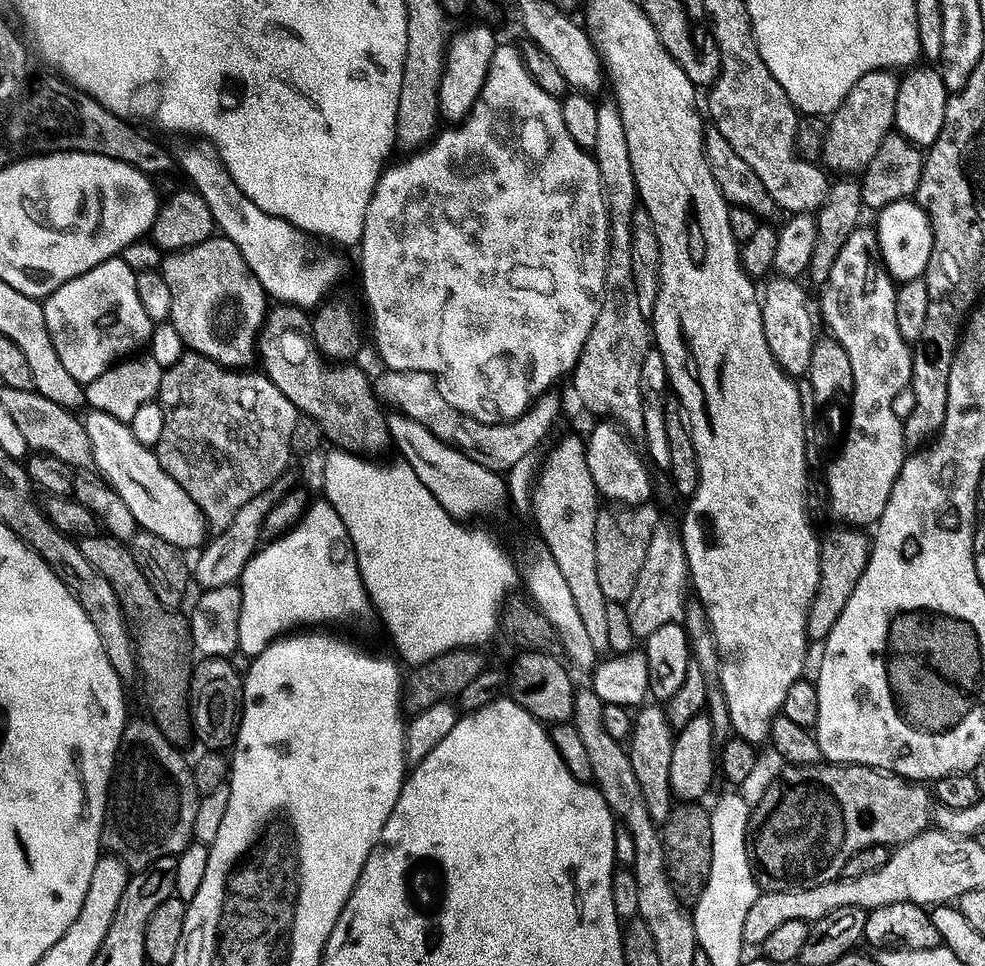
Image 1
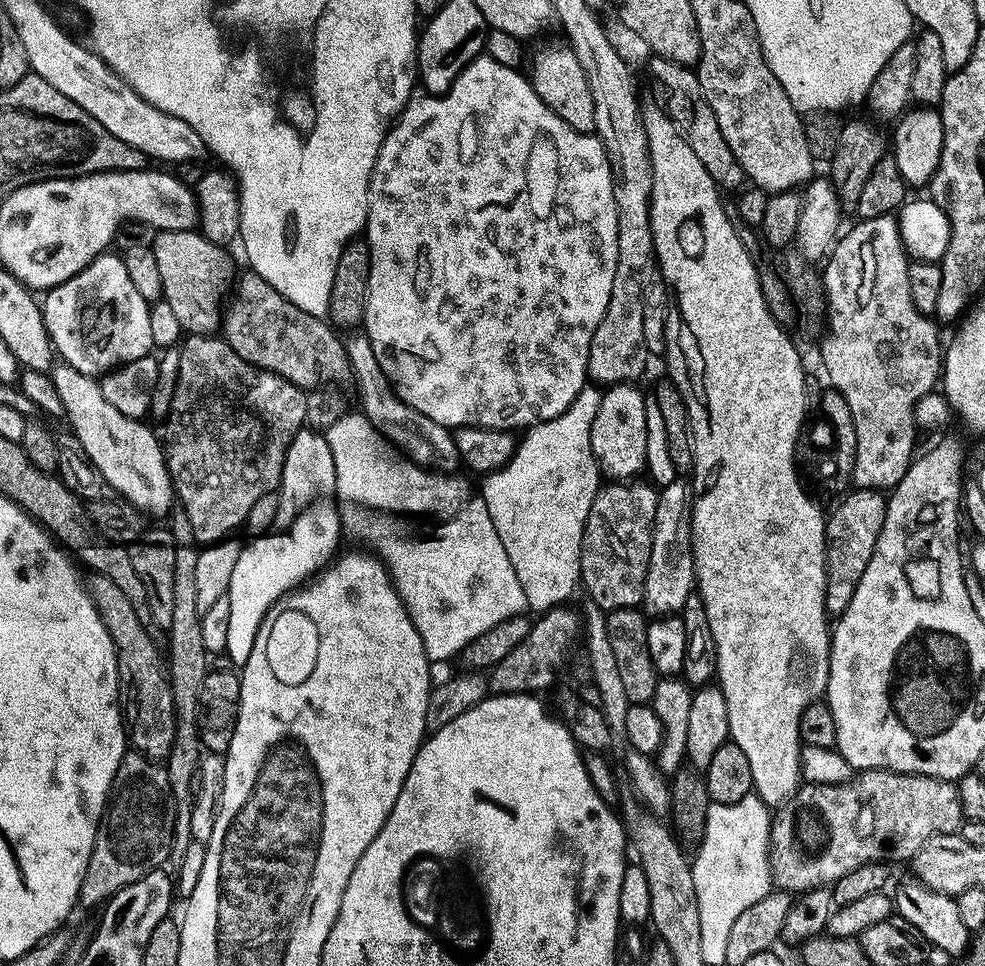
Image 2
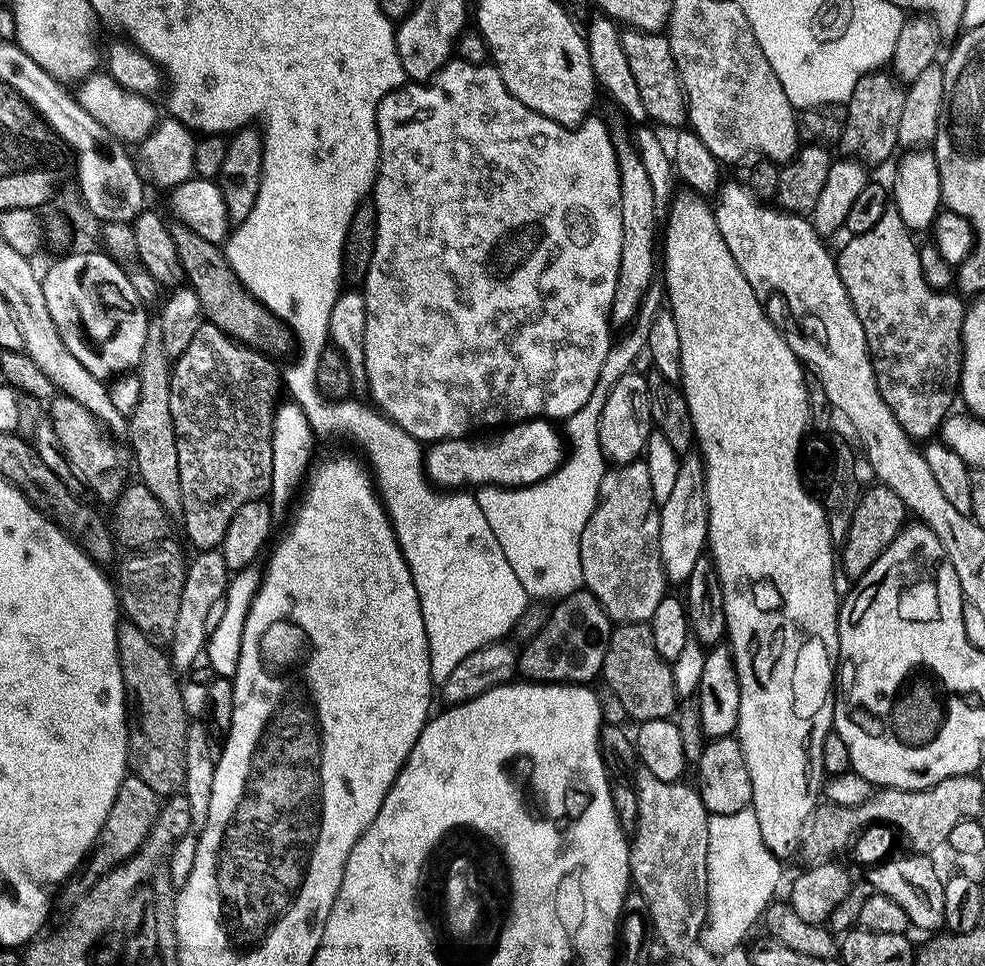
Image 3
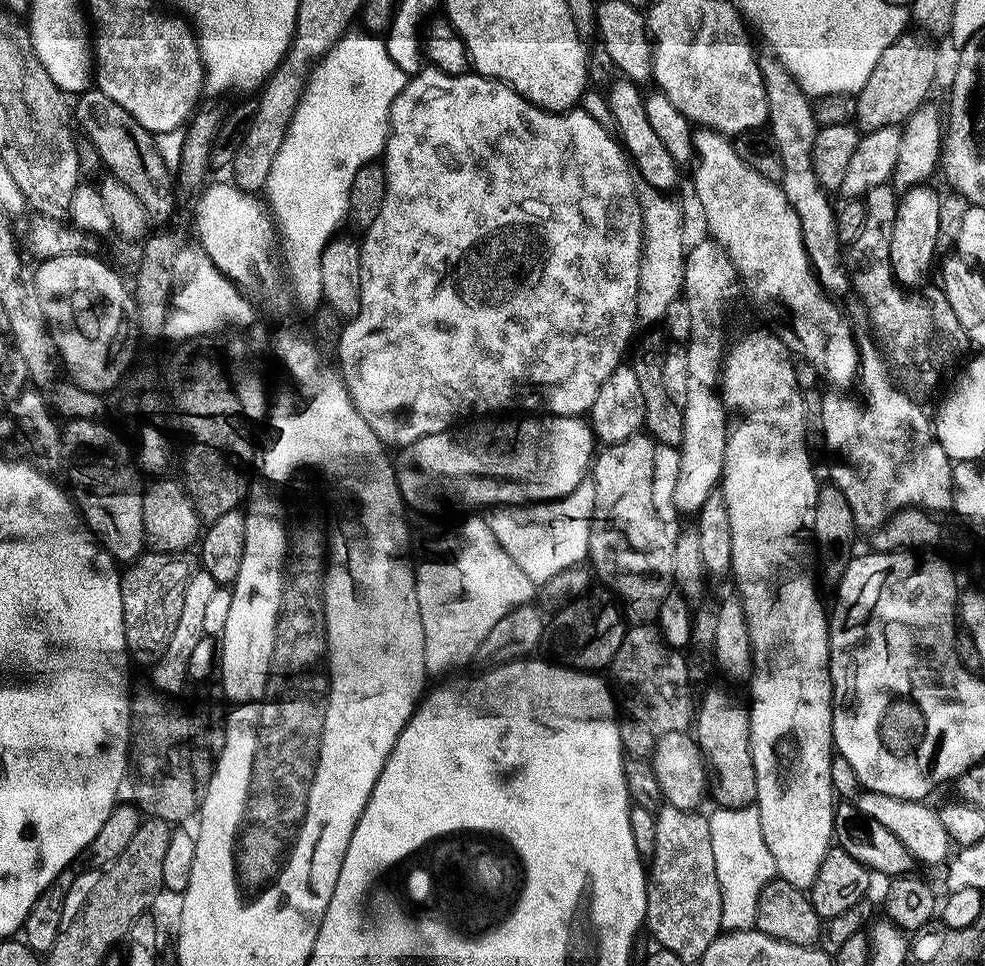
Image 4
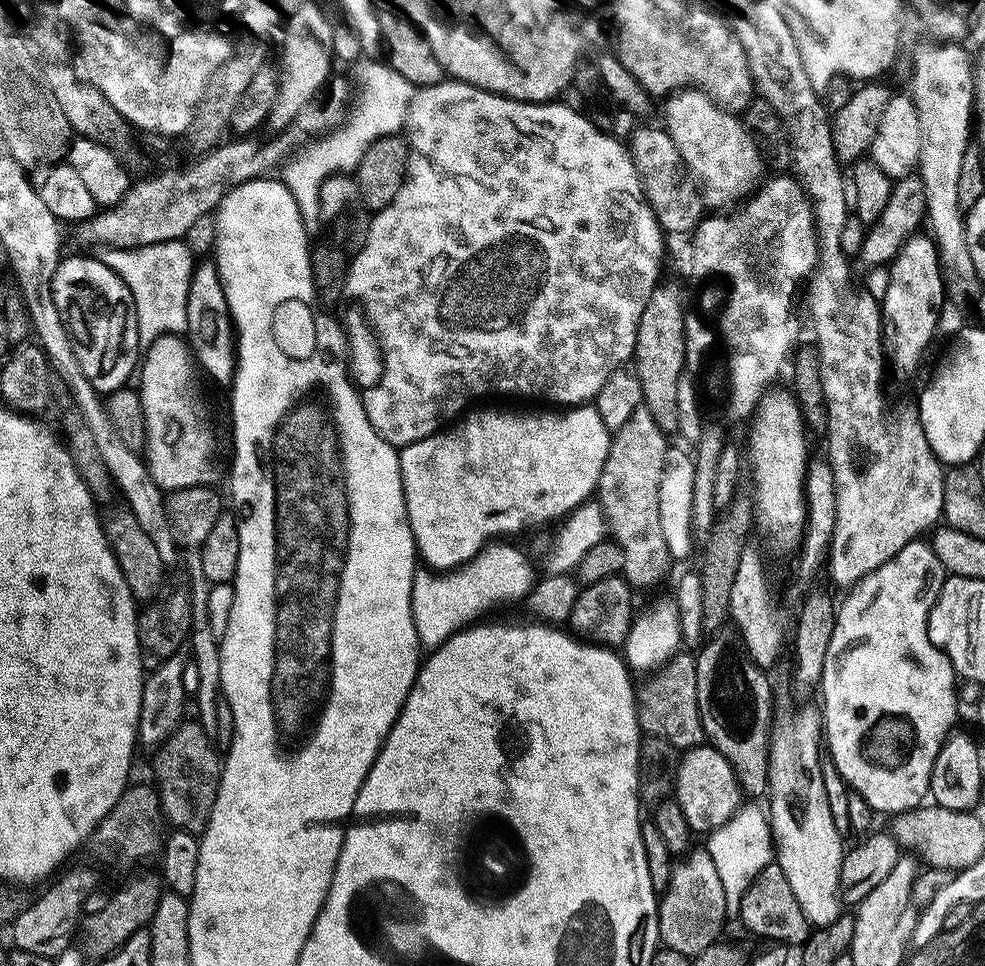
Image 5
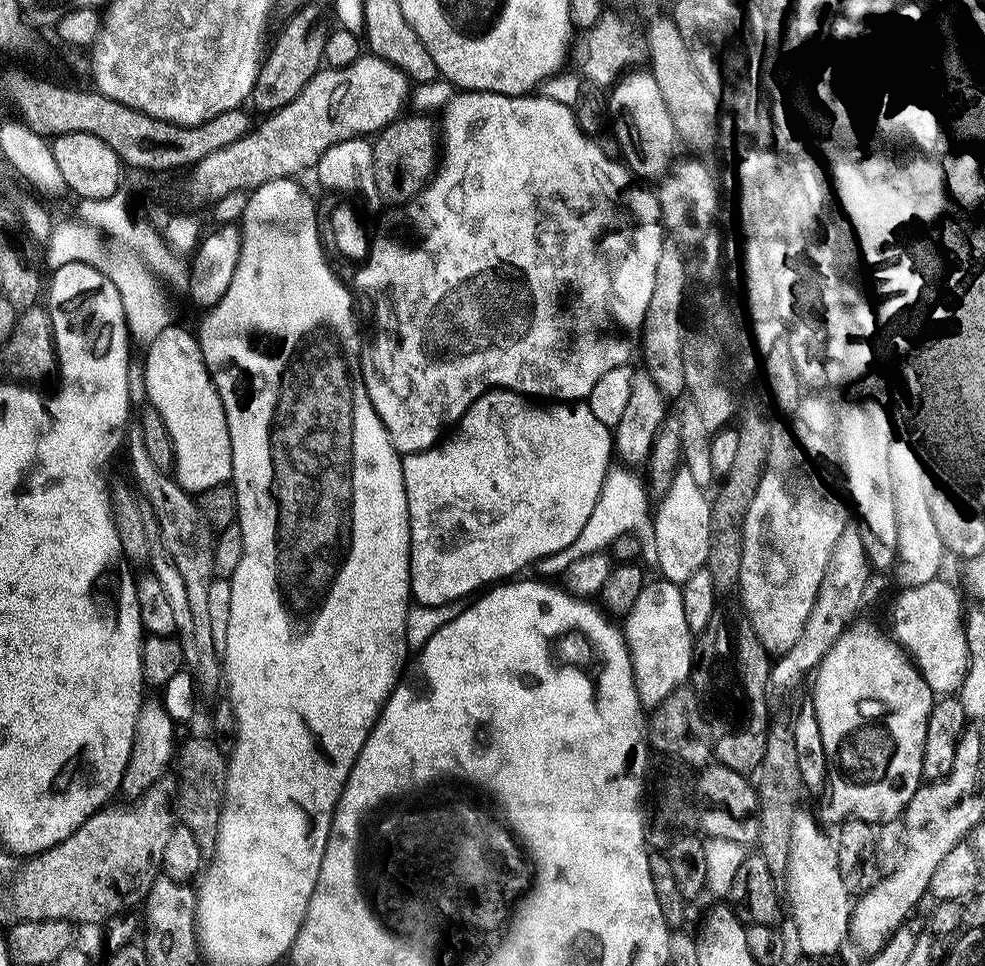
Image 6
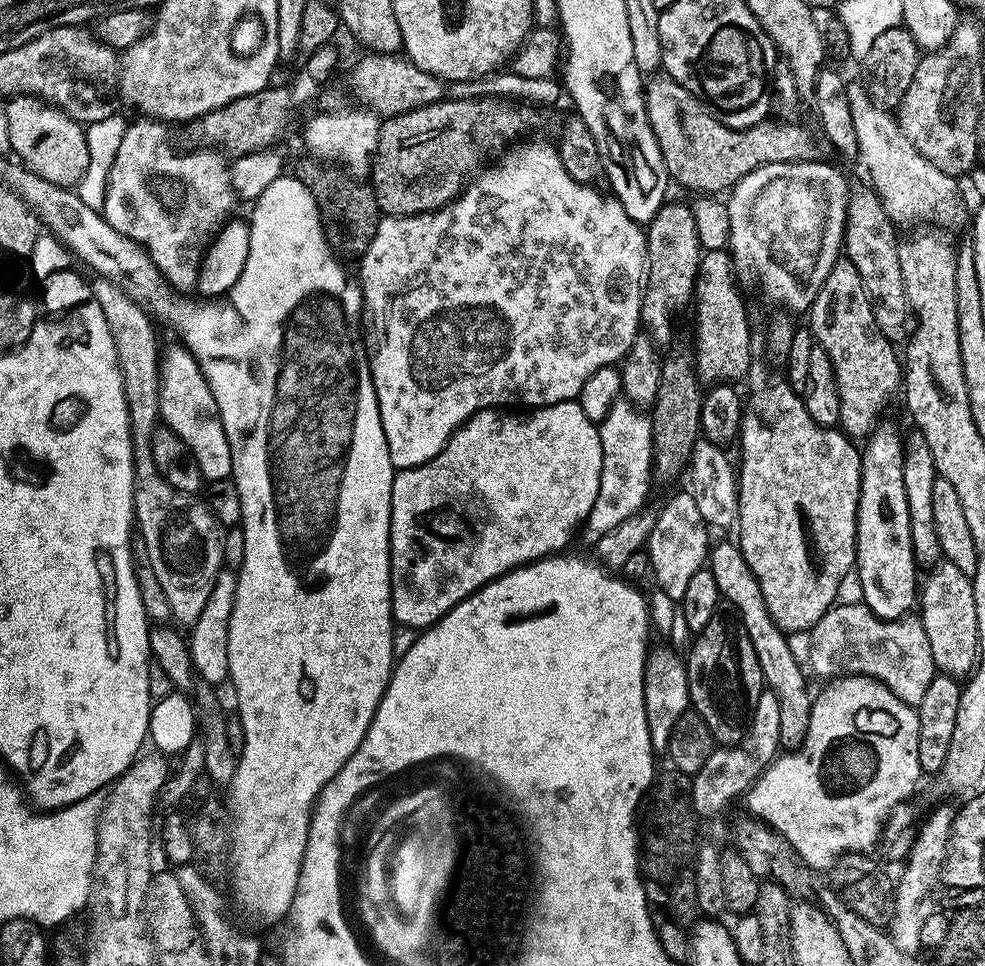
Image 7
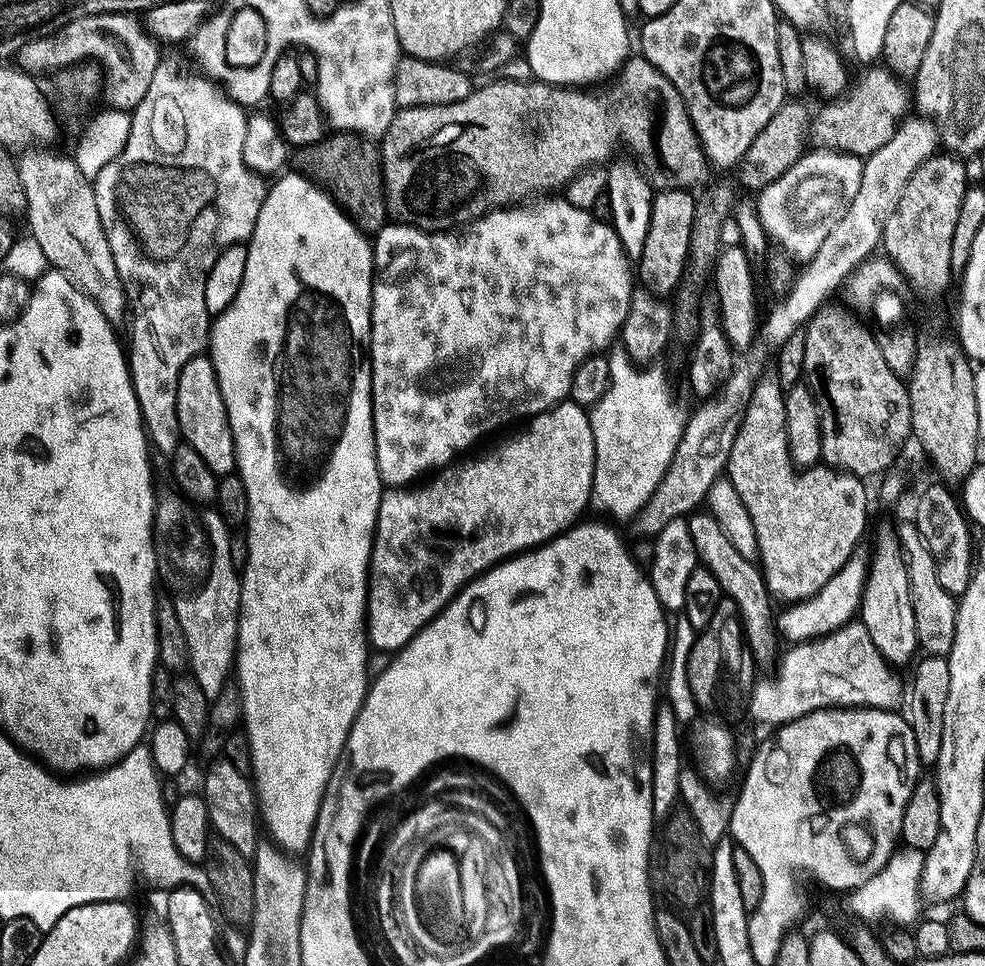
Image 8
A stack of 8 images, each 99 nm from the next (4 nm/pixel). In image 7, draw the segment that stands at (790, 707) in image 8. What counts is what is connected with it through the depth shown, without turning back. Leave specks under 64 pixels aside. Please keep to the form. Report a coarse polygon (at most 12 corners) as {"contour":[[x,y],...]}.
{"contour":[[863,602],[810,633],[831,682],[871,676],[919,709],[938,669],[923,620]]}

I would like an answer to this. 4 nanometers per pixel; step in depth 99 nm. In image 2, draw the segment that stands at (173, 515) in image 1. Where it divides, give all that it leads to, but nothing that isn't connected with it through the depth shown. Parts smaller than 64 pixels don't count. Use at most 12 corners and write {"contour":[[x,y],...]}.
{"contour":[[50,375],[79,447],[117,497],[167,517],[161,437],[106,402],[99,379]]}

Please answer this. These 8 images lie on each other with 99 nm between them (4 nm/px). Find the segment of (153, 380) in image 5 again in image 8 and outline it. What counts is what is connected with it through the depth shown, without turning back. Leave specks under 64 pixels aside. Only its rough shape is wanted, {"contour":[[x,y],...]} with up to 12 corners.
{"contour":[[195,356],[178,382],[183,443],[221,478],[236,447],[214,362]]}

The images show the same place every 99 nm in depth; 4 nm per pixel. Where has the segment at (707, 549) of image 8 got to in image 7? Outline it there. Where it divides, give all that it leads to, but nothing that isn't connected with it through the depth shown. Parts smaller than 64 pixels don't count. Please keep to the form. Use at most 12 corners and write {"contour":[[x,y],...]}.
{"contour":[[739,543],[707,567],[742,618],[765,685],[782,706],[781,745],[799,749],[814,692],[774,622]]}

